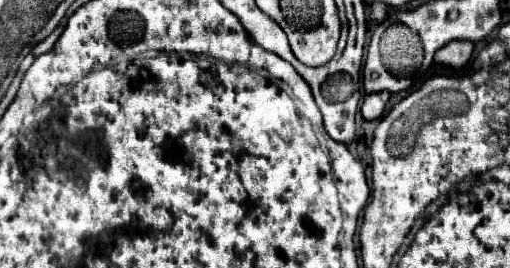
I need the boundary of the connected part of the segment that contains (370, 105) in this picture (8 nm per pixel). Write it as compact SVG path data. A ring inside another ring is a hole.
M381 91L381 93L373 93L373 95L367 95L363 105L361 105L361 115L365 121L373 121L373 119L379 119L383 115L383 109L385 109L385 103L389 101L389 93L387 91Z

